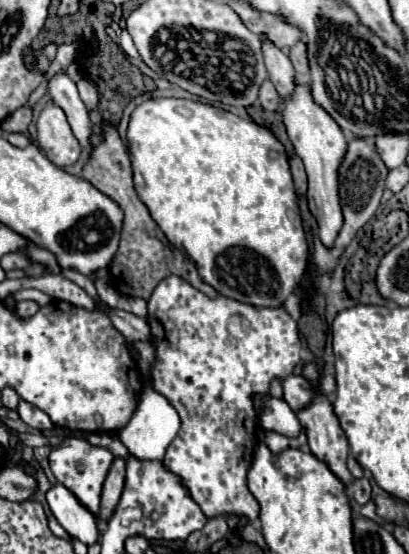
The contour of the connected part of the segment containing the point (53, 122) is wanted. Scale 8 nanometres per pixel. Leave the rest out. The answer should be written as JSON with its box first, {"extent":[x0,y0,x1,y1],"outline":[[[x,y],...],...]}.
{"extent":[37,103,83,167],"outline":[[[47,103],[39,113],[37,141],[47,159],[59,167],[73,165],[83,151],[67,123],[65,113],[55,103]]]}

